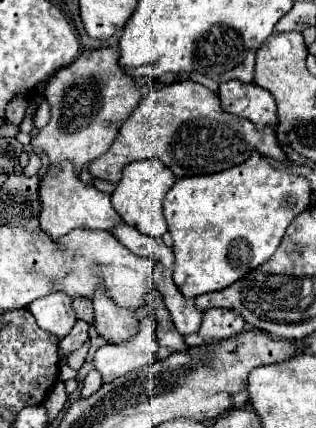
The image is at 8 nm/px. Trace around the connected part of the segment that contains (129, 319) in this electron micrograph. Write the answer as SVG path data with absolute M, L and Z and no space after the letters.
M96 290L92 304L96 312L96 332L108 342L122 342L138 332L140 318L136 318L136 310L118 308L104 290Z

